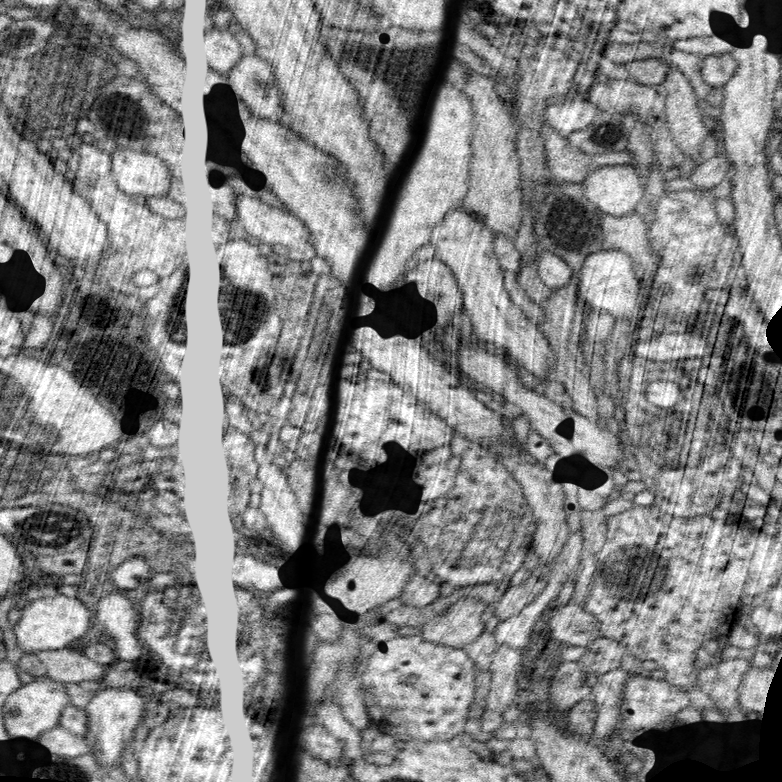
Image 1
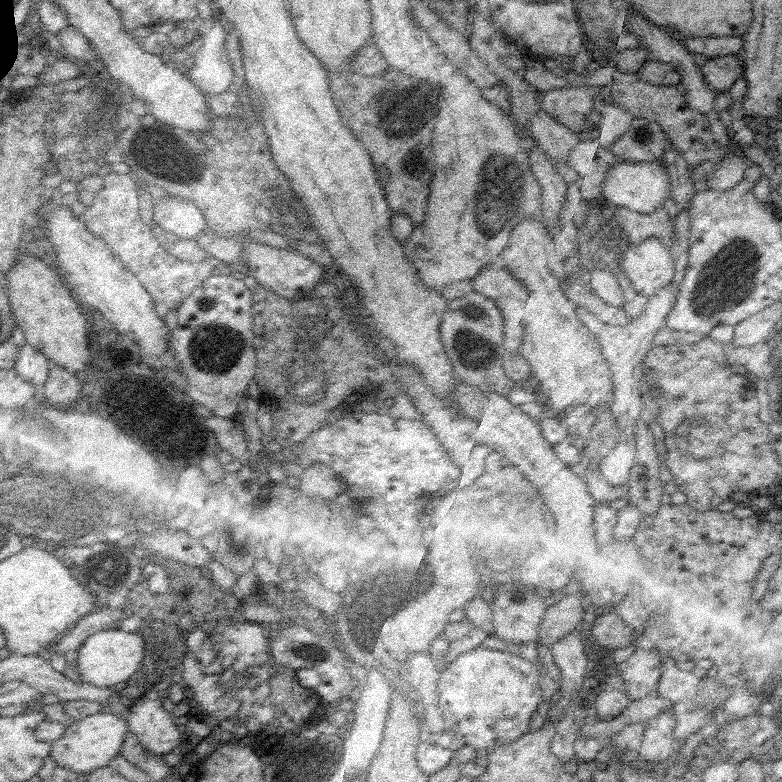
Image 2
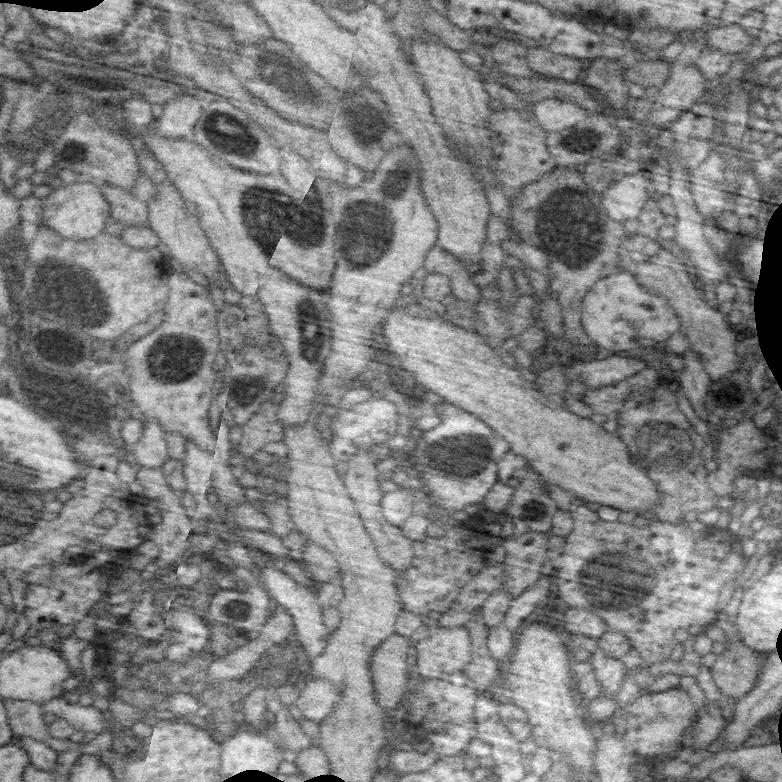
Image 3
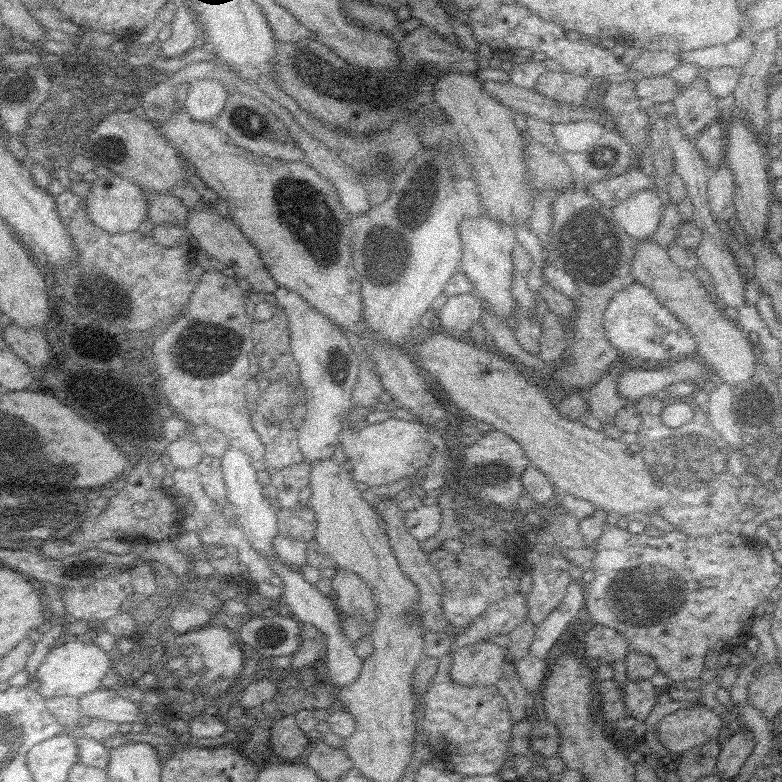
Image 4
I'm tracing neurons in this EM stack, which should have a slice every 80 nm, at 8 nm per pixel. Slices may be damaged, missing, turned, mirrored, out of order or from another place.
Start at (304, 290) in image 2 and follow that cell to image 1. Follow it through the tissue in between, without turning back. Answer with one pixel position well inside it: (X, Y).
(282, 232)

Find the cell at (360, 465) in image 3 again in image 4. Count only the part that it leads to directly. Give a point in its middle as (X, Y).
(414, 564)

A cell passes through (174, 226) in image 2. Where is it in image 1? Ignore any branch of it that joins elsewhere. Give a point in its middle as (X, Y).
(138, 174)

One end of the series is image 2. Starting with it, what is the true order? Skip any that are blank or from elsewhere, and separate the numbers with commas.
2, 1, 4, 3

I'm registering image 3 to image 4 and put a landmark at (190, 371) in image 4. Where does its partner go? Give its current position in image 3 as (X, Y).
(158, 381)

